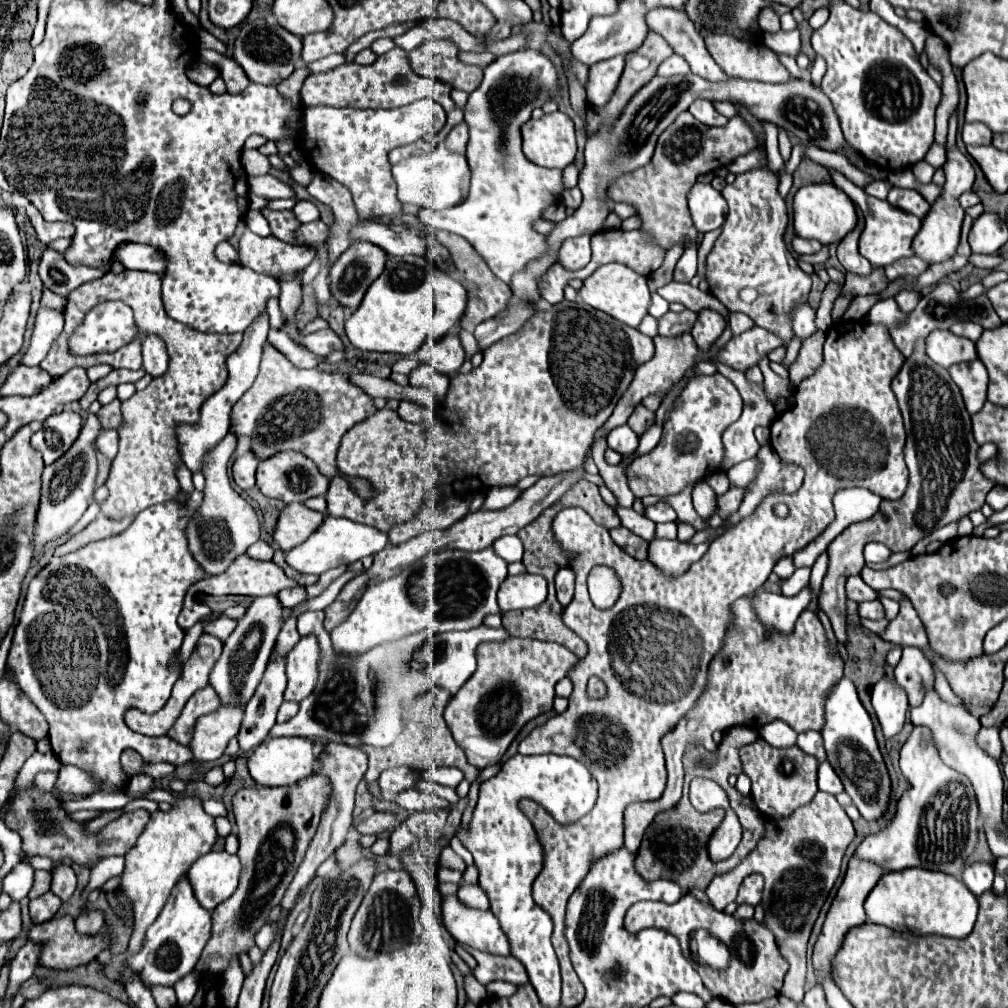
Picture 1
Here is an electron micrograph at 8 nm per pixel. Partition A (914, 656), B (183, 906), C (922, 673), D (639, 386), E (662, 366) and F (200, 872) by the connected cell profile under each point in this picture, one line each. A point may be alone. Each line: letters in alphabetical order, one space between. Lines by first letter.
A C
B
D E
F

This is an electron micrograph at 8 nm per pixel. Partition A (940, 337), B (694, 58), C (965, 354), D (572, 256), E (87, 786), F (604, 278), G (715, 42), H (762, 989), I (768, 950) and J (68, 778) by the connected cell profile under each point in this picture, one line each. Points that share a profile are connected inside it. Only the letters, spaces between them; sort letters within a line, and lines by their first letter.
A C
B
D
E J
F
G
H I

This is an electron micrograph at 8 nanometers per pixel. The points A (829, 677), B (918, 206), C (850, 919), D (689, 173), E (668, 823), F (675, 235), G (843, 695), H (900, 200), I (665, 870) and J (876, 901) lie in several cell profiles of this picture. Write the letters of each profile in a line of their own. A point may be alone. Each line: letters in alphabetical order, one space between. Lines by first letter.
A
B H
C
D F
E I
G
J

